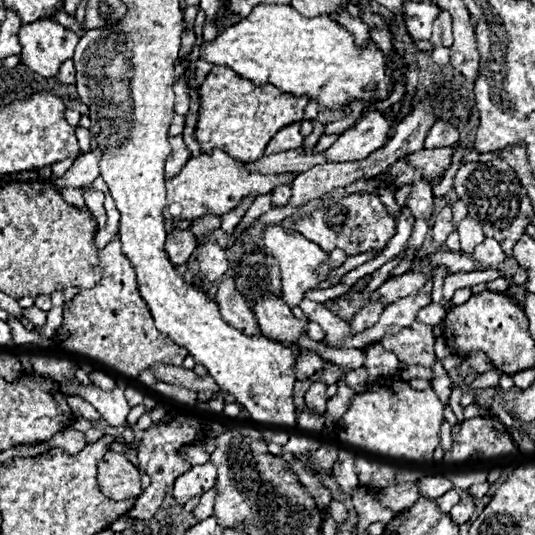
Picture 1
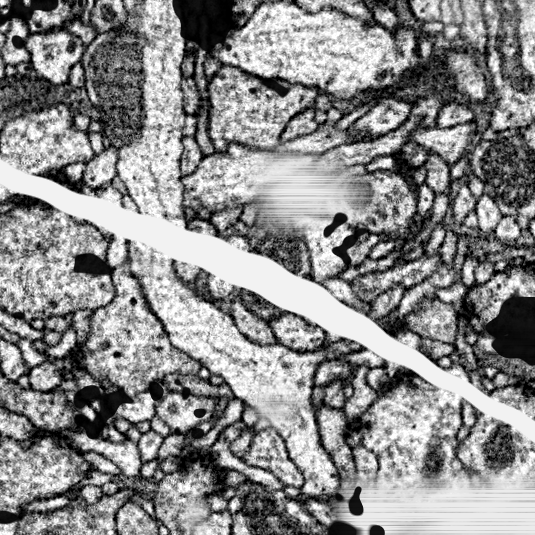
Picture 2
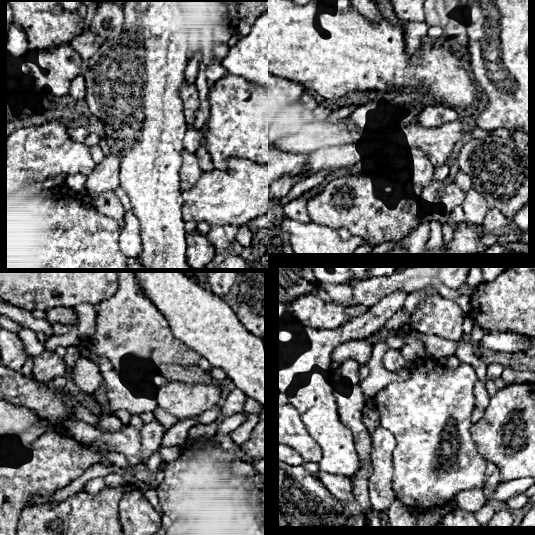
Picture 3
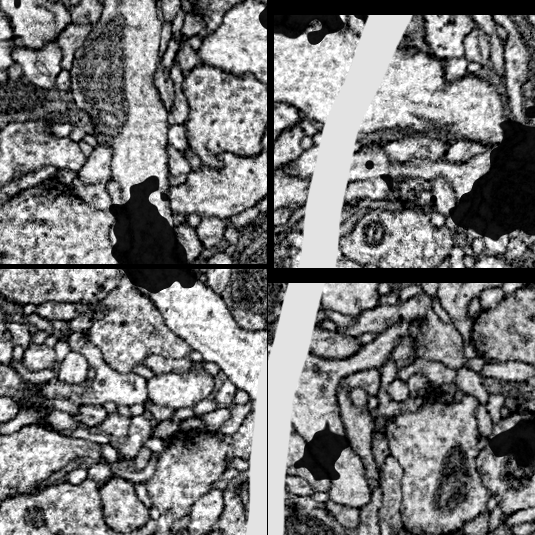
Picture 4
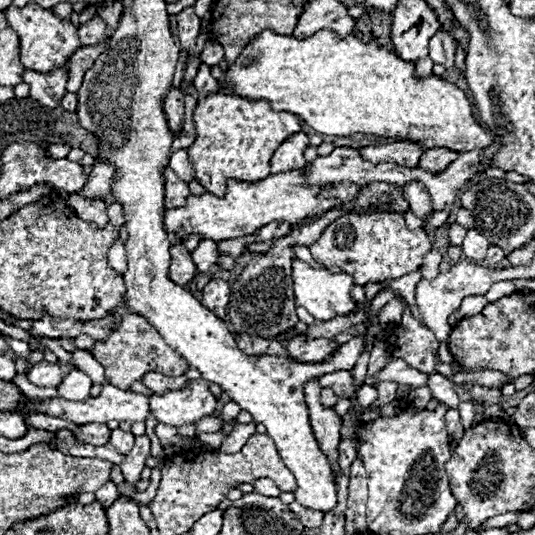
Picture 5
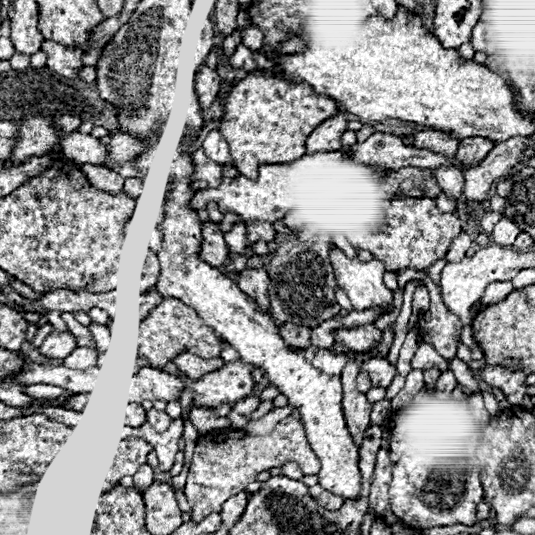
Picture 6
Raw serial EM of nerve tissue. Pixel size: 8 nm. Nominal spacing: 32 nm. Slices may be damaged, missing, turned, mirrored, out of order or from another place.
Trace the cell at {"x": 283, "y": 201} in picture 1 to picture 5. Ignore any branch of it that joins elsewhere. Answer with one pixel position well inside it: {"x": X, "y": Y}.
{"x": 272, "y": 231}

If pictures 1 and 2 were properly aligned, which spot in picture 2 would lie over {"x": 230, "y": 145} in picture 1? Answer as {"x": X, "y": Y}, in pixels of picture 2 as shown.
{"x": 244, "y": 138}

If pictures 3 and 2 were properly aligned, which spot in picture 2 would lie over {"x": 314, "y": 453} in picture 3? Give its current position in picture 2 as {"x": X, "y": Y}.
{"x": 295, "y": 478}

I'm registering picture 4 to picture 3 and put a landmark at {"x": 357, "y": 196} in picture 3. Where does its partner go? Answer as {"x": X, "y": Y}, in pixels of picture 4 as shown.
{"x": 387, "y": 229}

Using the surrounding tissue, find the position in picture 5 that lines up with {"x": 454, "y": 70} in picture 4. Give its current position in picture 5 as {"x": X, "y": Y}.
{"x": 420, "y": 73}

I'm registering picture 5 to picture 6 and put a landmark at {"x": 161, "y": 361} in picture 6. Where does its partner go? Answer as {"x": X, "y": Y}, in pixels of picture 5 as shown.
{"x": 126, "y": 380}

